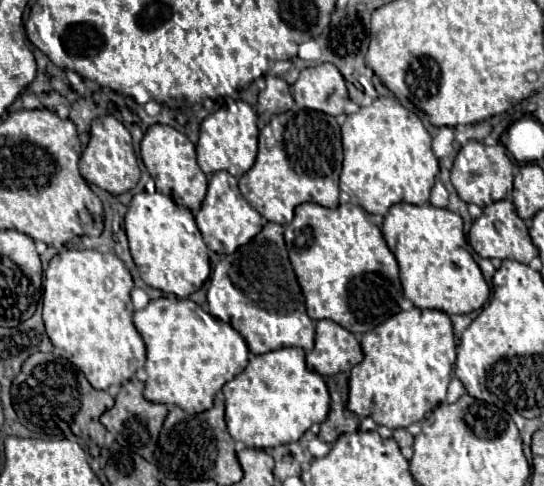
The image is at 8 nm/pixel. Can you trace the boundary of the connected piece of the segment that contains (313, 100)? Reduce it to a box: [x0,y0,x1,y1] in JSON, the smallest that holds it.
[292,63,348,115]

